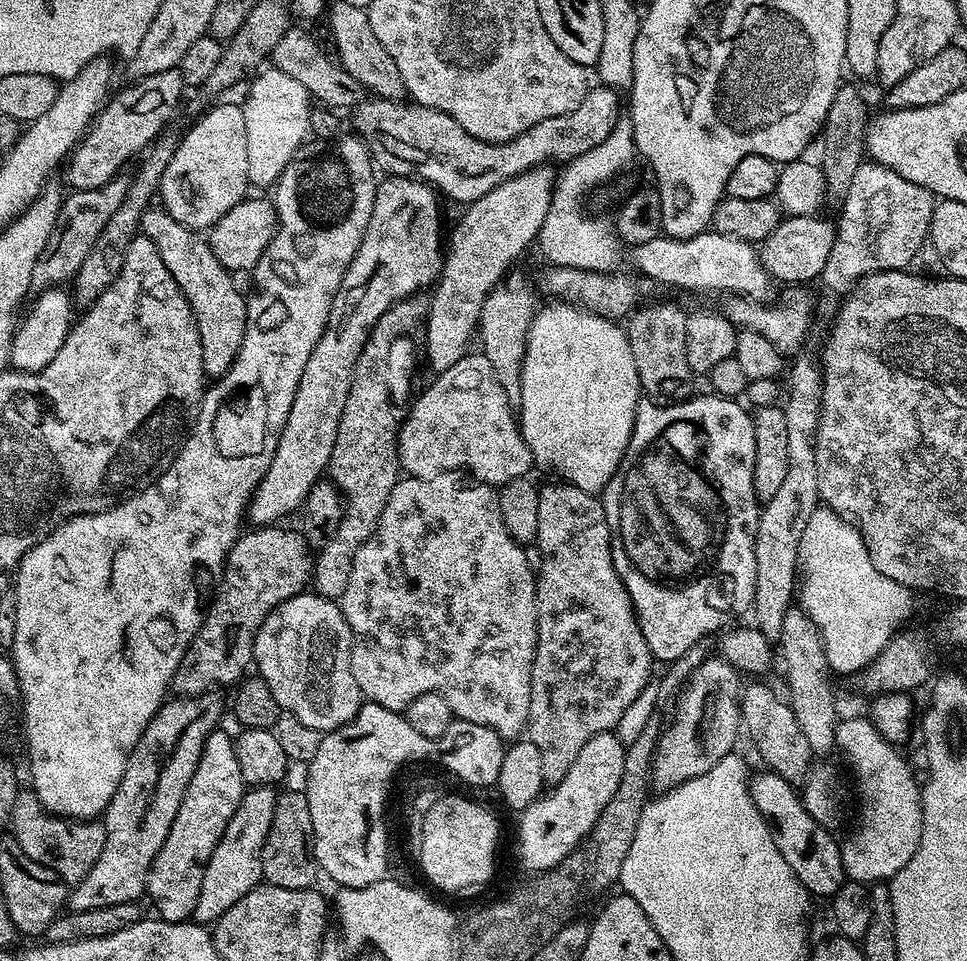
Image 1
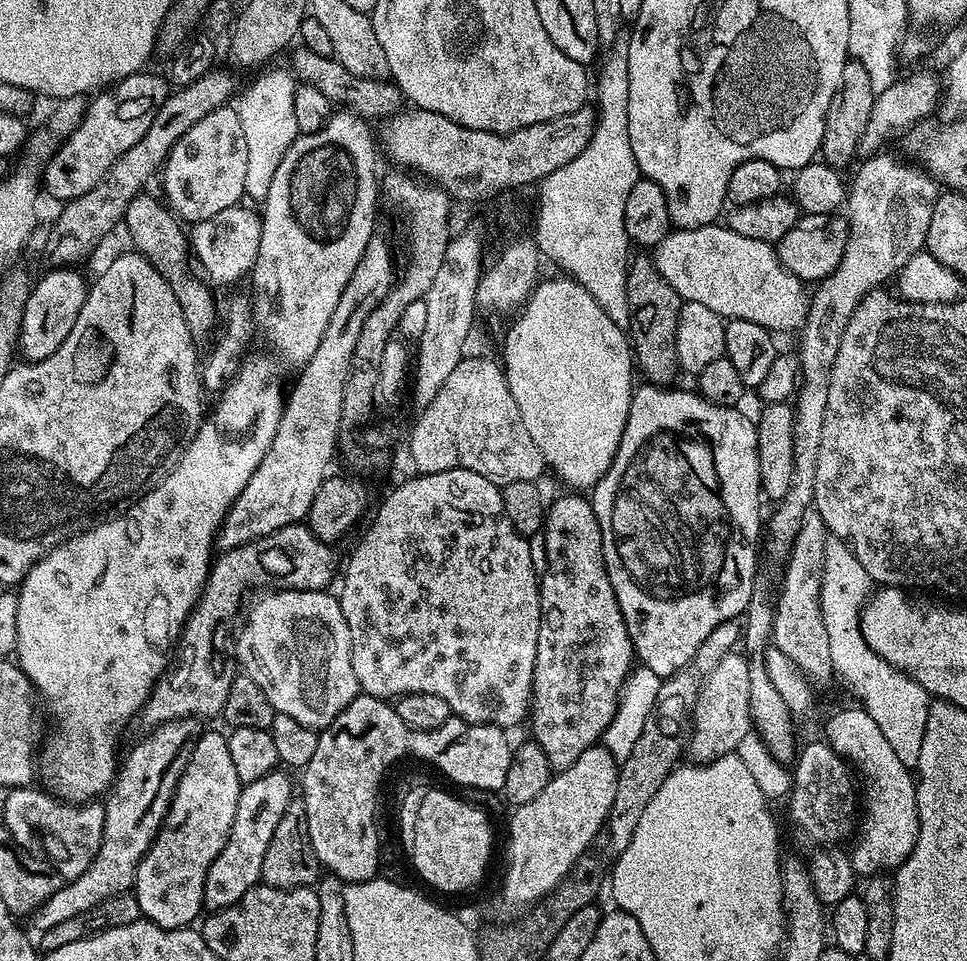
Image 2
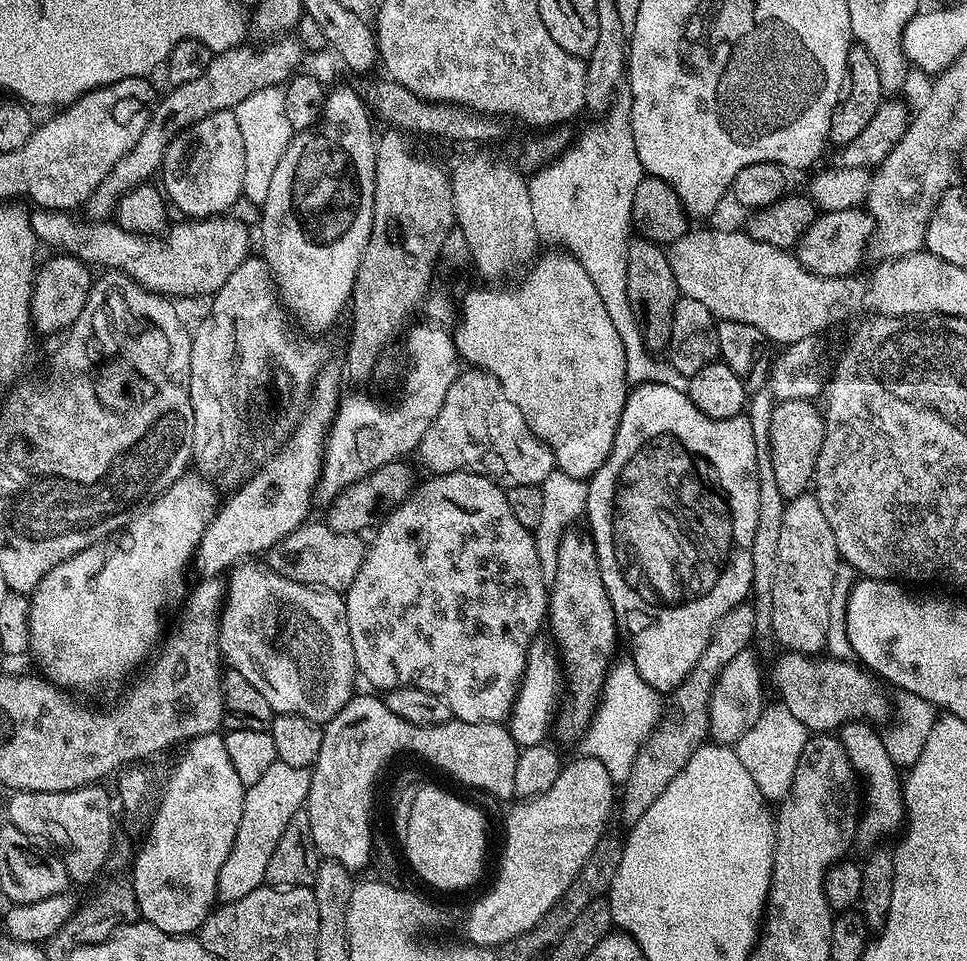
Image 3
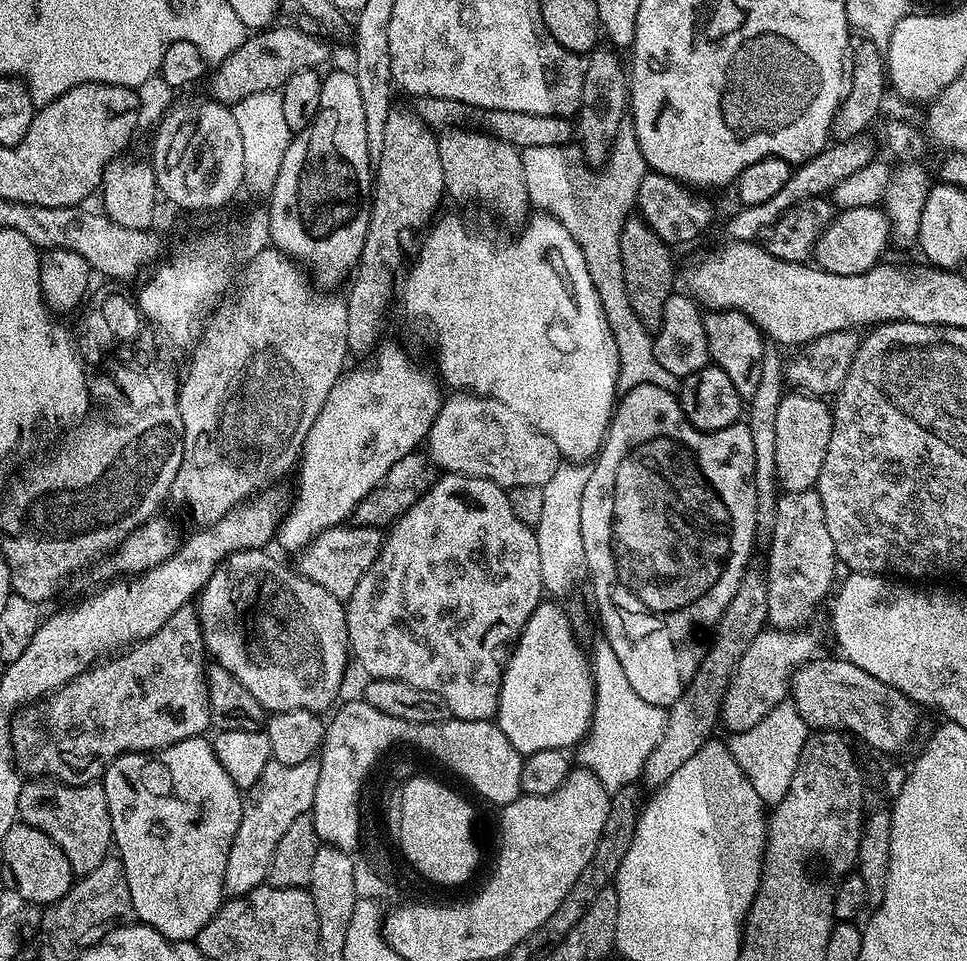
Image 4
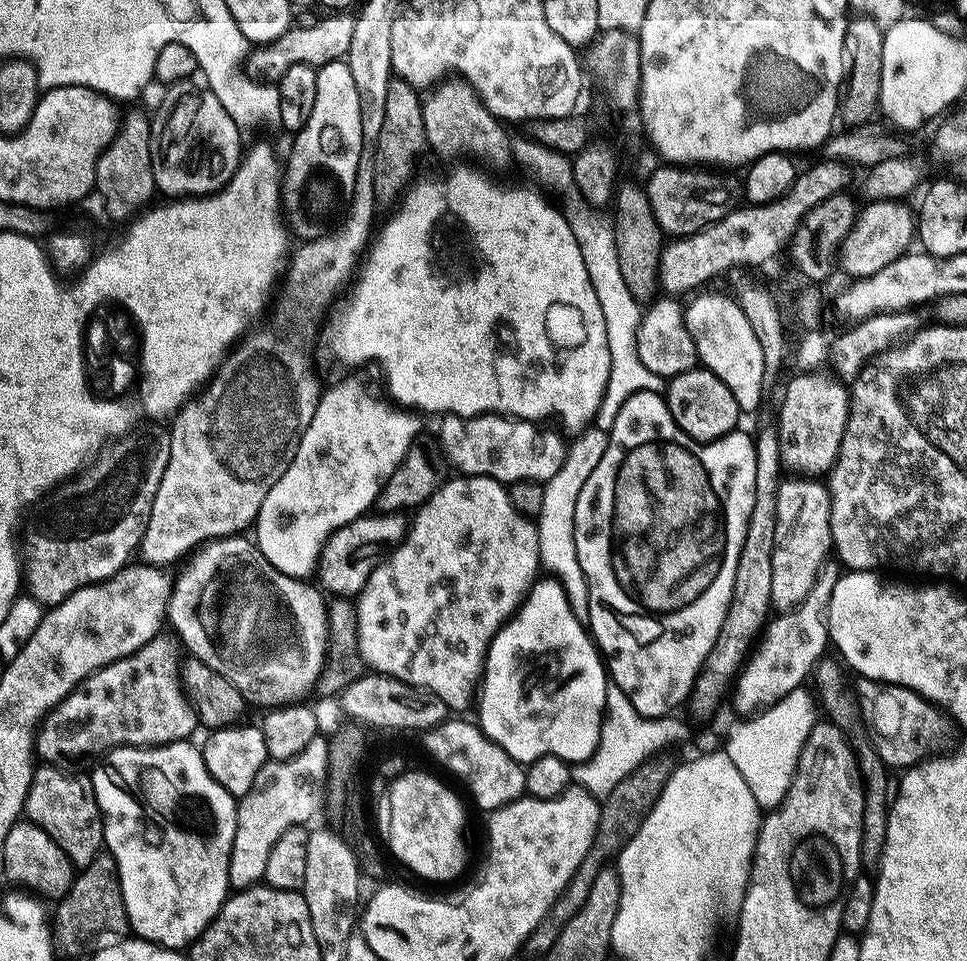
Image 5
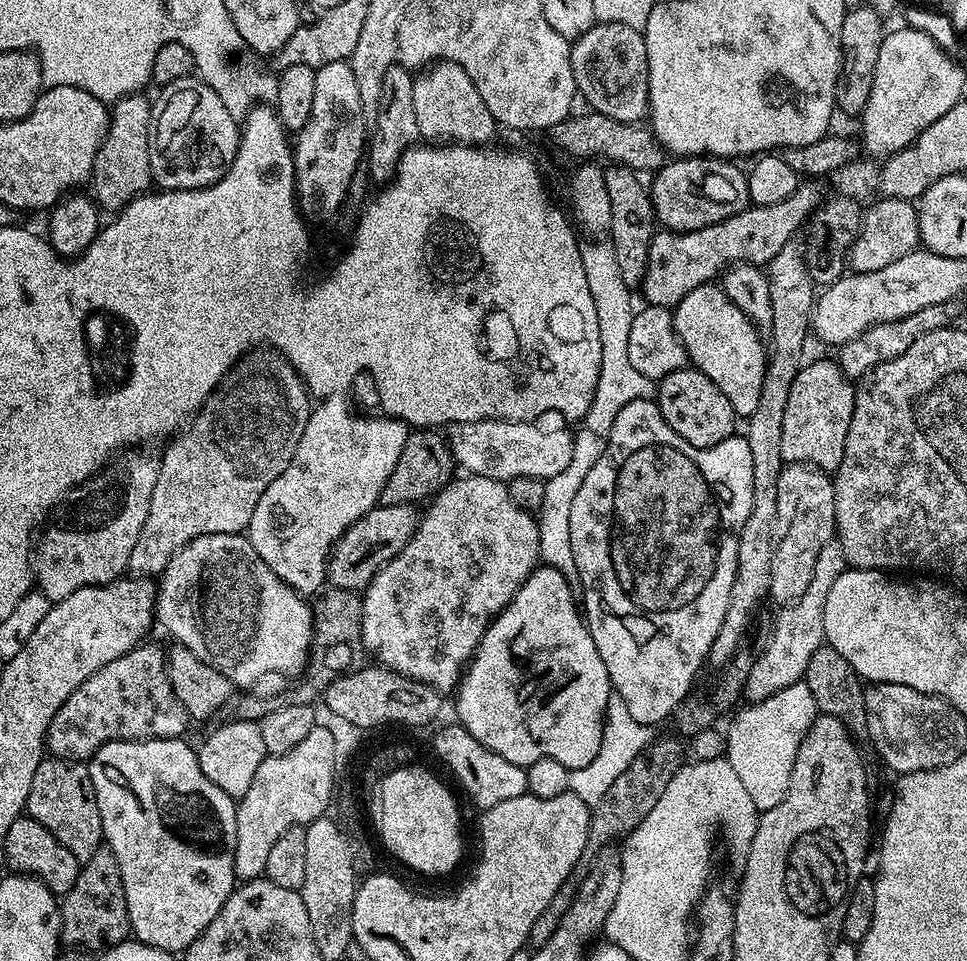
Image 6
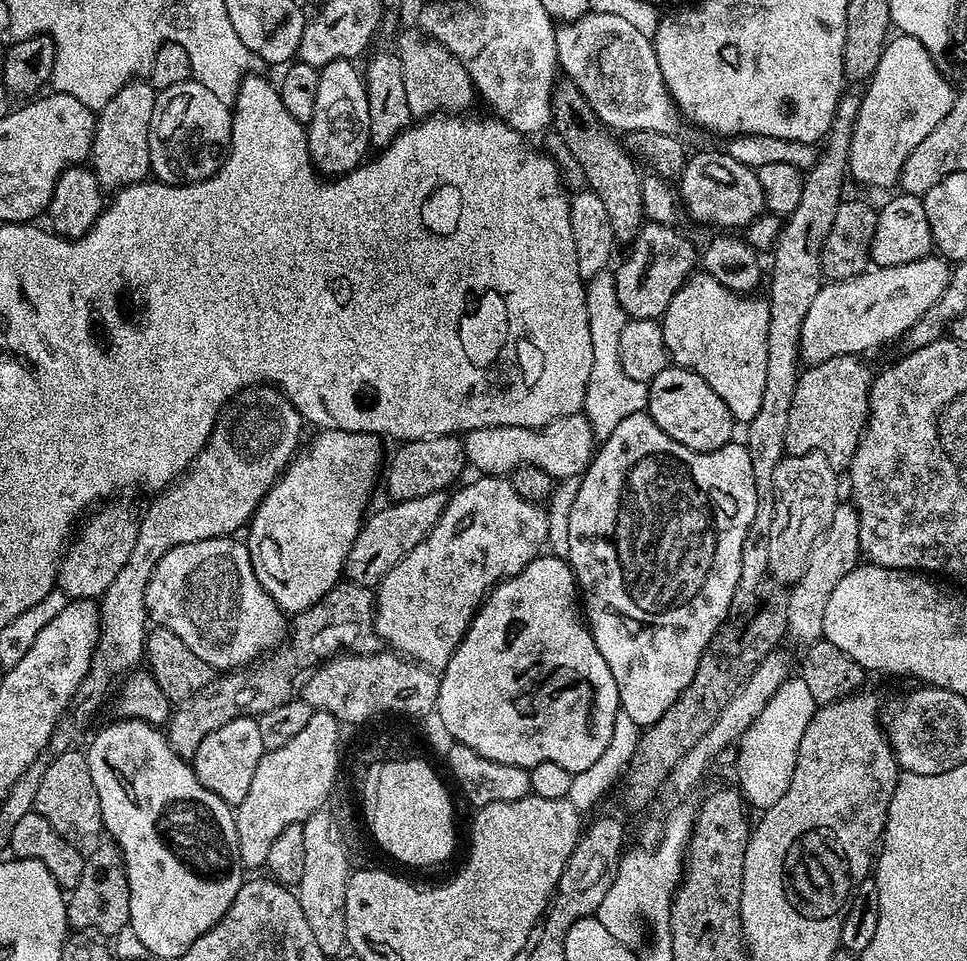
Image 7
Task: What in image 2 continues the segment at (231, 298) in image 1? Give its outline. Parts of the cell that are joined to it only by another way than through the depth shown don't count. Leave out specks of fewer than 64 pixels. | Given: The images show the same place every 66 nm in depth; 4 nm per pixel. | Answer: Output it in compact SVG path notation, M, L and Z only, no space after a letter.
M148 195L135 196L130 202L122 221L123 227L128 227L128 236L132 239L131 247L148 259L162 274L162 278L166 278L166 282L172 287L178 298L178 306L182 306L182 314L186 318L186 326L190 326L192 339L197 345L204 346L208 339L209 341L213 339L212 331L215 328L217 331L218 328L216 300L212 297L213 289L203 279L195 280L192 277L190 236L180 217L159 195L158 197Z

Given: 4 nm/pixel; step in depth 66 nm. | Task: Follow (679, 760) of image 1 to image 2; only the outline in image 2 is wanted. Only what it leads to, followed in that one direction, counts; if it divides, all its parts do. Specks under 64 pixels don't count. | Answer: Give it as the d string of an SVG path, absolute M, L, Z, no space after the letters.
M734 650L710 670L700 688L698 702L690 721L690 756L696 762L731 756L736 747L753 731L750 714L750 666L744 654Z

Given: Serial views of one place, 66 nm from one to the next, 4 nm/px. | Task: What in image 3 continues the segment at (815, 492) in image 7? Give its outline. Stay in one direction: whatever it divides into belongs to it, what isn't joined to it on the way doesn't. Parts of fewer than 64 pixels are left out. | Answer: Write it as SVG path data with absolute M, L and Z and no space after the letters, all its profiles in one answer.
M805 494L802 496L796 496L793 500L787 501L785 506L785 513L782 514L782 530L779 535L778 543L778 566L775 571L774 577L774 590L773 590L773 626L772 635L775 643L781 644L781 649L789 652L802 652L805 654L820 654L820 652L829 647L830 633L834 627L834 621L830 618L830 610L832 609L832 589L835 588L838 579L838 573L836 571L842 568L842 561L840 559L840 551L838 546L834 542L834 534L830 530L830 522L826 522L826 514L822 514L822 506L818 506L815 495Z

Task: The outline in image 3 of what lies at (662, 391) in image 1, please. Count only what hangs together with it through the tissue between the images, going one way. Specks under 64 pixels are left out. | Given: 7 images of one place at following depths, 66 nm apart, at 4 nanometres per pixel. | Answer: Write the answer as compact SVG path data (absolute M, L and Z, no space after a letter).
M636 238L629 243L626 254L626 294L630 298L630 310L634 310L634 322L638 322L642 342L652 353L663 353L670 342L674 306L682 293L674 278L674 270L670 270L667 251L653 240Z

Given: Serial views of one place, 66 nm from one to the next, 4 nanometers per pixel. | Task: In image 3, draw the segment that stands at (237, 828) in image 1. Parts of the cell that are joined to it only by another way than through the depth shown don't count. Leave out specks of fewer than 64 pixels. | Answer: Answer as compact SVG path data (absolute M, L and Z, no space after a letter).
M277 760L258 782L245 787L242 822L238 822L238 834L234 834L234 846L230 854L226 854L226 862L222 862L222 870L218 870L216 898L220 904L238 902L238 898L246 898L250 890L258 890L265 883L270 854L274 854L274 846L278 846L286 822L305 807L311 781L309 769L286 766L286 762Z

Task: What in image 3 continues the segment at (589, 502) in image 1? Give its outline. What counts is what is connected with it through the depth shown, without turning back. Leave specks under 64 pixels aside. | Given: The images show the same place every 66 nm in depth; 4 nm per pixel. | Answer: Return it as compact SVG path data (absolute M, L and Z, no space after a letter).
M569 530L564 533L557 548L557 570L554 580L550 584L548 593L548 614L546 628L549 628L551 639L559 655L562 665L562 676L566 681L566 695L562 700L562 711L554 721L554 736L564 744L575 745L581 739L600 704L600 695L604 680L608 676L618 648L618 629L606 588L602 586L602 574L598 570L596 547L591 535L587 531L575 532Z

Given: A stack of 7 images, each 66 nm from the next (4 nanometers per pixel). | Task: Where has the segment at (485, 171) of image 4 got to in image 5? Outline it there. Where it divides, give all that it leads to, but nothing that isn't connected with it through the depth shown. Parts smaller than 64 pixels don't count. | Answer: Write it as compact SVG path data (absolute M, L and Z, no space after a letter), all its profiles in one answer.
M456 80L441 83L423 97L422 103L428 148L442 159L460 160L465 156L492 168L504 168L513 163L512 140L504 129L507 127L481 102L480 95L470 85Z

